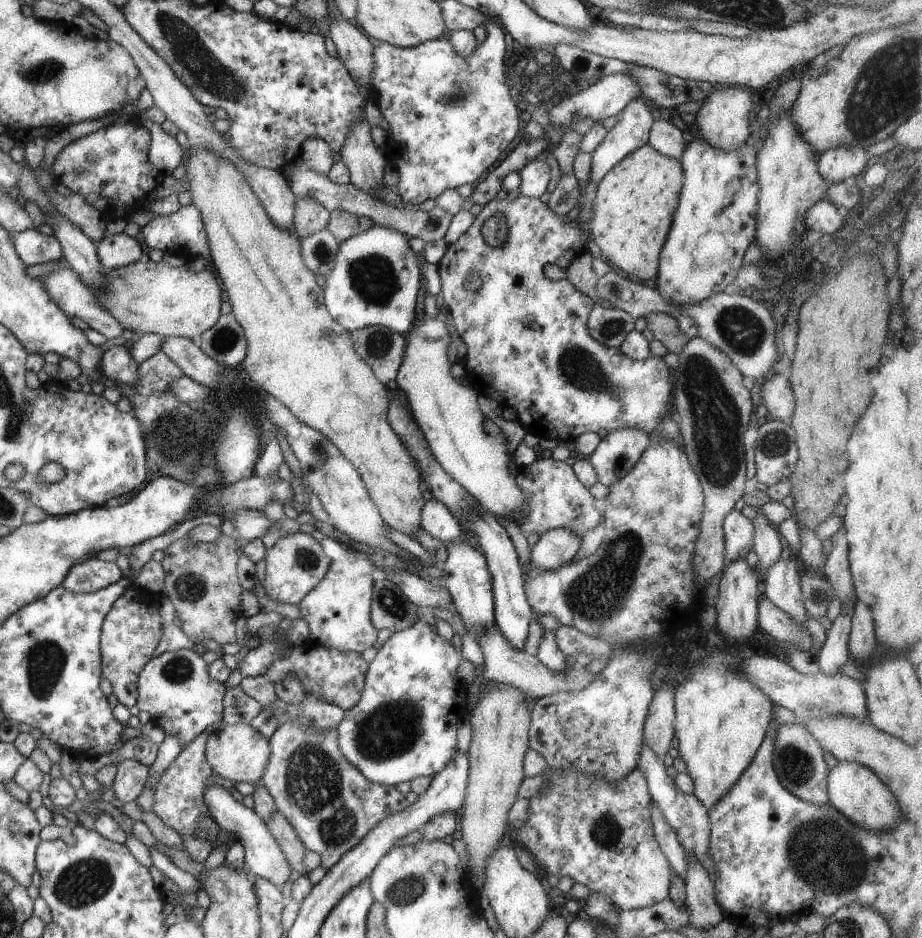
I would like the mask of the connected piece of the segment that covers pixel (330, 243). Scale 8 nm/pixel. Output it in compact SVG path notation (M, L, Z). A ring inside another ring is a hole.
M324 229L300 241L301 255L306 266L316 275L324 276L336 266L339 242L328 230Z

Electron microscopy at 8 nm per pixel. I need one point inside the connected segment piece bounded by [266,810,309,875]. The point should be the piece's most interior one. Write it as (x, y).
(283, 831)

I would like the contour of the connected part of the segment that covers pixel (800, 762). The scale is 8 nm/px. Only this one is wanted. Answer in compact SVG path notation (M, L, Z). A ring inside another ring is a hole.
M796 722L780 725L774 744L773 763L782 786L803 801L815 805L830 803L827 778L831 770L824 761L825 750L804 724Z

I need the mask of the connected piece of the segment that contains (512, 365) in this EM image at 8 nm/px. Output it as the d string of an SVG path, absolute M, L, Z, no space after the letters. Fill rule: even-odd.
M516 190L515 192L503 193L502 195L487 202L482 210L474 217L472 225L462 234L454 243L450 243L446 247L446 254L443 259L437 264L439 276L441 278L442 289L440 293L444 298L445 306L449 313L453 316L454 326L457 334L466 343L467 350L462 361L466 374L463 380L479 394L486 395L497 400L504 407L510 406L516 409L517 421L525 428L528 433L539 435L539 438L544 442L546 440L556 439L565 443L574 442L580 434L585 432L598 432L602 428L613 431L622 427L634 427L643 430L649 435L654 431L656 426L662 422L667 416L667 413L674 409L672 382L672 369L666 365L663 357L655 357L651 354L648 358L636 360L625 355L619 348L607 347L601 342L598 342L591 334L587 325L589 314L596 304L596 300L588 297L585 293L577 290L572 282L568 279L551 280L544 275L544 266L546 264L554 264L563 270L567 270L572 261L582 252L585 252L587 245L585 232L581 229L579 222L576 219L567 220L565 215L556 214L546 203L541 199L528 198ZM494 213L504 213L507 225L509 226L509 236L507 241L499 247L490 246L481 233L484 221L491 217ZM470 273L476 273L482 278L480 288L476 290L468 290L465 287L466 277Z

